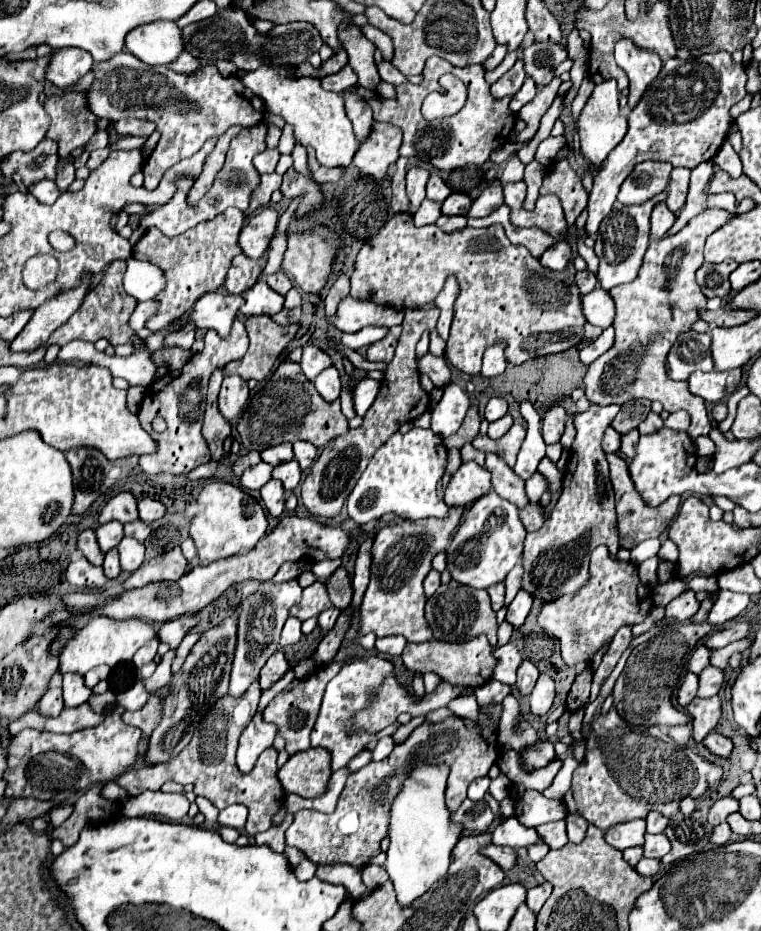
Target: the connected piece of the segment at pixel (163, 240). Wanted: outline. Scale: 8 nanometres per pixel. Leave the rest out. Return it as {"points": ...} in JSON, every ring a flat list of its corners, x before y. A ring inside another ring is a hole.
{"points":[[226,209,224,213,220,213,220,217,214,217,212,221,204,221,172,239,166,237,156,227,144,233,144,237,132,249,134,259,150,261,158,265,166,275,166,289,164,293,160,293,160,297,154,299,158,303,158,311,146,321,146,329,154,333,166,329,166,325,172,319,186,315,204,293,216,291,222,287,230,261,238,253,242,253,242,249,238,247,242,221,244,221,244,213,240,209]]}

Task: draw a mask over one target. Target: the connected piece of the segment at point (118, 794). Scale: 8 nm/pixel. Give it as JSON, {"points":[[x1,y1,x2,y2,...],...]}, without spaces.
{"points":[[114,782,106,783,102,789,102,794,107,799,119,799,120,802,124,801,124,799,128,797,126,791]]}

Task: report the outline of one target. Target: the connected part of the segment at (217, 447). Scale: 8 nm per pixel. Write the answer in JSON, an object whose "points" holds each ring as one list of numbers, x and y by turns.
{"points":[[216,371,212,375,212,379,210,379,208,399,206,399,206,413,204,413,204,425,202,425,202,433,204,433,204,439,208,441,208,449,212,449,212,459,214,461,218,461,222,457,222,443,232,433,230,423,220,415,218,405,216,405,216,397,218,397,218,391,220,391,222,377,224,377,224,373]]}

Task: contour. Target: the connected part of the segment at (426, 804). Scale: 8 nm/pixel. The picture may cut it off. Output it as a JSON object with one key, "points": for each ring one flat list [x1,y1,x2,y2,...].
{"points":[[418,765,410,771,410,777,404,781,404,787,390,805,390,847,386,851,384,869,394,883,396,897,402,907,410,905,426,893,432,883,446,875,450,853,464,831,462,825,452,825,450,821,450,811,444,801,446,779,448,765]]}

